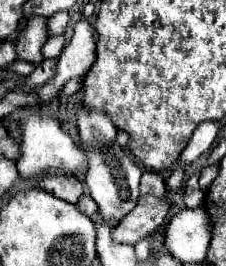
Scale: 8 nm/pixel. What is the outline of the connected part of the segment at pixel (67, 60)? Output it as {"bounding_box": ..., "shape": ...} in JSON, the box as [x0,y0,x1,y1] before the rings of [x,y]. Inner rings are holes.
{"bounding_box":[35,20,95,104],"shape":[[[83,20],[75,24],[75,34],[59,56],[55,80],[35,90],[41,96],[41,104],[47,104],[53,96],[57,96],[57,92],[63,88],[67,80],[83,78],[93,64],[95,64],[93,26],[87,20]]]}

